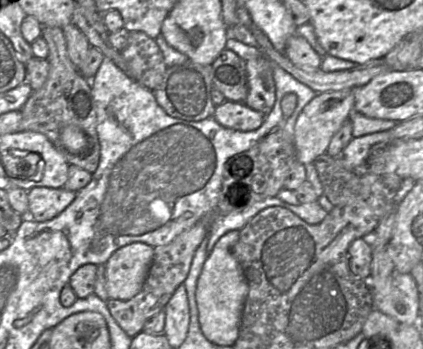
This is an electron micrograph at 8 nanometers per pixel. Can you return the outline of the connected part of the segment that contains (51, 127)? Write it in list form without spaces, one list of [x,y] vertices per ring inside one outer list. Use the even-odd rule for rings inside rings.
[[[43,26],[42,37],[48,44],[49,73],[44,85],[32,92],[22,107],[21,131],[34,131],[44,134],[70,165],[75,165],[93,174],[100,162],[100,143],[97,133],[97,107],[92,93],[91,79],[81,75],[69,58],[66,39],[61,27]],[[68,125],[81,128],[88,138],[87,149],[81,154],[70,153],[62,144],[61,131]]]

